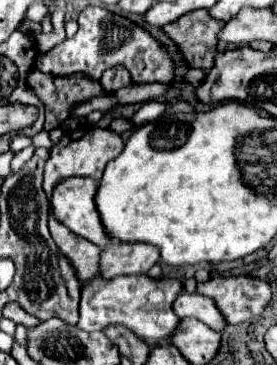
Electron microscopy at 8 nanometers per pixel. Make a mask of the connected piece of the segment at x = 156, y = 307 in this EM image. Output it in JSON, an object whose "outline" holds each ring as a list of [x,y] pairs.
{"outline":[[[99,275],[95,283],[87,283],[87,287],[81,289],[81,305],[79,305],[81,317],[77,321],[77,327],[89,333],[89,331],[105,331],[109,325],[125,325],[127,329],[135,331],[135,335],[145,339],[149,345],[165,343],[171,337],[173,327],[179,325],[179,317],[175,317],[175,313],[171,311],[171,303],[179,295],[179,289],[183,287],[177,279],[149,279],[147,275],[119,275],[107,281]]]}

